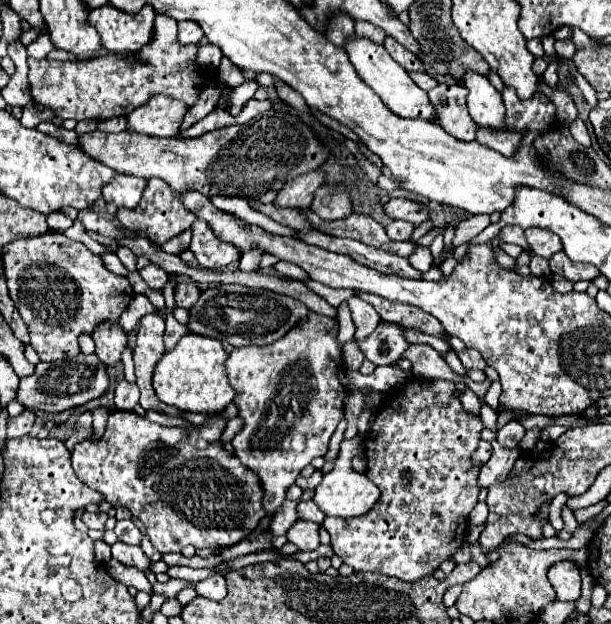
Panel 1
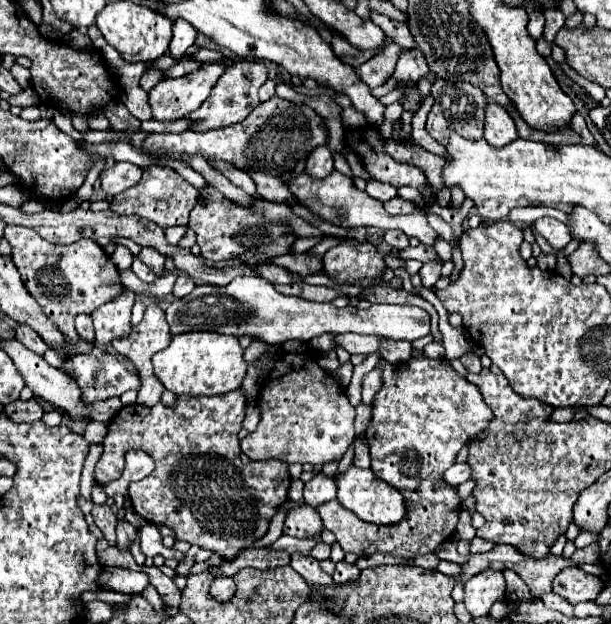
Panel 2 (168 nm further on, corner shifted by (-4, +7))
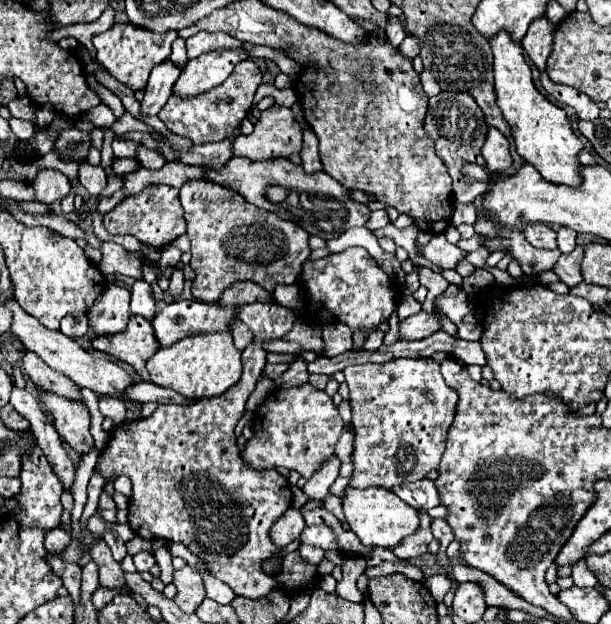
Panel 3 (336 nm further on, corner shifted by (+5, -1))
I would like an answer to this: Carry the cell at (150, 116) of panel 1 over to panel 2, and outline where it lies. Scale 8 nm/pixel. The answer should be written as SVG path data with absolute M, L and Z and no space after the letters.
M205 63L197 73L189 73L177 79L163 79L149 91L149 105L153 119L177 121L201 107L209 97L215 81L225 73L217 63Z

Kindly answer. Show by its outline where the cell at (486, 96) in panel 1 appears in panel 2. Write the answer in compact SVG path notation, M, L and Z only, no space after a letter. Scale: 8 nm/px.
M485 103L485 139L493 147L503 147L517 137L515 121L509 111L499 103Z

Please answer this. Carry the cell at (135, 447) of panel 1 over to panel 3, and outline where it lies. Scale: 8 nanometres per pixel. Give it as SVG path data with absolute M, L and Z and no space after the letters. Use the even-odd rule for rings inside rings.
M252 303L252 305L242 305L242 307L238 309L238 317L240 317L242 323L246 323L246 325L254 331L254 341L250 343L250 347L246 347L246 349L242 351L244 373L242 373L242 379L238 381L238 385L232 385L222 397L202 399L202 401L198 401L198 403L194 403L194 405L158 405L158 409L154 411L152 417L148 417L148 419L138 419L138 421L132 421L132 423L124 423L122 427L118 427L118 429L112 433L110 443L106 445L106 449L102 451L102 455L98 457L96 471L102 473L104 479L110 479L112 475L128 475L128 477L132 479L134 495L132 495L130 507L128 507L128 513L130 513L130 515L128 515L128 523L130 523L130 527L132 527L132 531L134 531L136 535L140 535L140 537L144 537L144 539L150 539L150 541L152 541L152 539L166 539L166 541L176 541L176 543L186 545L196 557L200 557L200 559L208 565L208 571L210 571L216 579L220 579L220 581L224 581L226 585L230 585L232 591L234 591L236 595L240 595L240 597L246 597L246 599L262 599L262 597L266 597L272 589L284 591L286 595L294 597L294 595L298 595L298 593L302 593L302 591L310 591L310 585L312 585L316 579L320 579L320 577L318 577L316 565L306 563L306 561L300 557L298 551L284 555L284 549L282 549L282 547L276 547L276 545L270 541L270 535L268 535L268 531L270 531L270 527L274 525L274 521L276 521L276 519L280 517L280 513L286 511L286 509L290 507L290 503L292 503L290 485L288 485L286 477L282 477L278 471L274 471L274 469L254 469L254 467L250 467L250 465L246 465L246 463L242 461L242 457L240 457L240 453L238 453L238 447L236 447L234 427L236 427L238 421L242 419L246 401L248 401L250 393L254 391L254 387L256 387L256 383L258 383L258 379L260 379L260 375L262 375L262 371L264 371L266 351L262 349L262 343L264 343L264 341L270 341L270 339L280 339L282 335L286 335L288 329L294 325L296 315L294 315L294 311L284 309L284 307L276 305L276 303ZM270 557L280 557L280 571L278 571L276 575L268 575L268 573L264 573L264 569L262 569L264 561L268 561Z

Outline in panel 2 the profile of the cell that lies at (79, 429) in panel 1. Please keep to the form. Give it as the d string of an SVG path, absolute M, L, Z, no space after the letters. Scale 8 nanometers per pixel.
M89 421L87 427L85 427L85 433L83 437L89 441L89 443L101 443L103 437L107 433L107 425L105 423L97 423L97 421Z

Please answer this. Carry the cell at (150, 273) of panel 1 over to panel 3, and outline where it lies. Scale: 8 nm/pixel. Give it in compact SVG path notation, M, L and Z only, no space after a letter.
M104 242L101 253L100 271L104 275L124 275L124 277L134 277L134 279L142 277L140 259L134 253L126 251L122 245Z

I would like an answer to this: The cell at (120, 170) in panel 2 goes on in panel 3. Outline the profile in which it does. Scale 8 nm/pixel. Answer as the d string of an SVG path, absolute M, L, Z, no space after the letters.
M82 163L78 167L78 179L80 179L80 185L92 197L98 197L98 193L106 187L106 175L104 175L104 169L100 165L98 167L92 167L88 163Z

